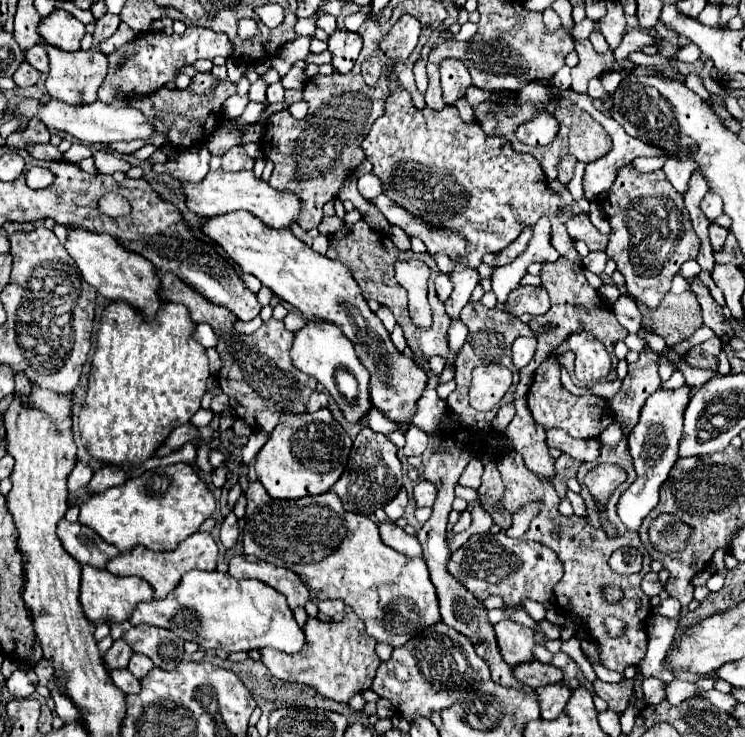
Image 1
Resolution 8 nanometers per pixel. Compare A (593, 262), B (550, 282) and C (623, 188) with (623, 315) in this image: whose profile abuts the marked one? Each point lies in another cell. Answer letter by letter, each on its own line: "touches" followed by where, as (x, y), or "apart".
A: apart
B: touches (617, 320)
C: touches (633, 298)

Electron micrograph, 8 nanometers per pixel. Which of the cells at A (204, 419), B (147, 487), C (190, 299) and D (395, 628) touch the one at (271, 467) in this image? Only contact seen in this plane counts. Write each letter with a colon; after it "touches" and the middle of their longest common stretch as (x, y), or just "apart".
A: apart
B: apart
C: touches (281, 419)
D: touches (288, 499)

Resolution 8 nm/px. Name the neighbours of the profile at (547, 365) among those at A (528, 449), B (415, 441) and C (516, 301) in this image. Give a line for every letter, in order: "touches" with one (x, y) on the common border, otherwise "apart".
A: touches (532, 416)
B: apart
C: apart

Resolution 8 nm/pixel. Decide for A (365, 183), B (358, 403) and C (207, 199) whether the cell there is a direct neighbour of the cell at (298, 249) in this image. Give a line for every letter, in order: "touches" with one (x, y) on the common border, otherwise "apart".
A: apart
B: touches (354, 351)
C: touches (252, 215)

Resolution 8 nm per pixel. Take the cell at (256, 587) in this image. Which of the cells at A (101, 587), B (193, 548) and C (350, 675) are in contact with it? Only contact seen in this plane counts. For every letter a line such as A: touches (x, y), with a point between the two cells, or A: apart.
A: touches (138, 605)
B: touches (181, 579)
C: touches (286, 652)

